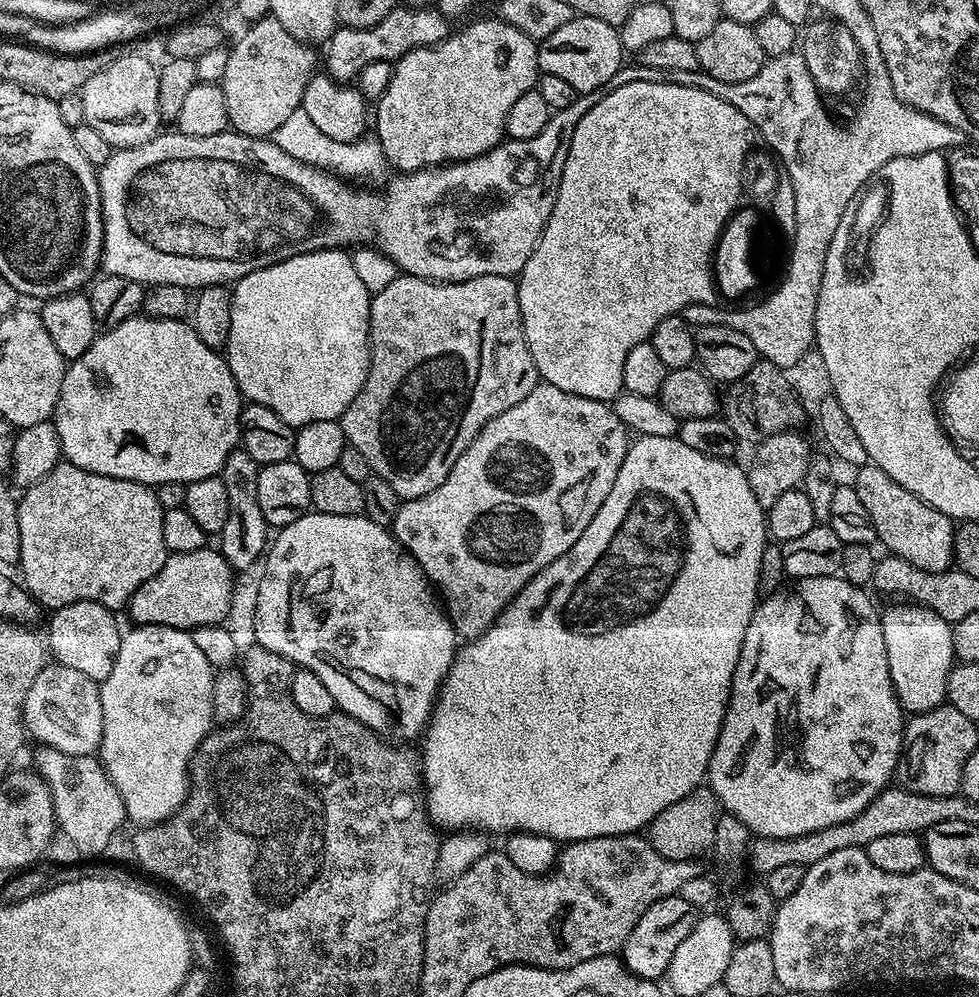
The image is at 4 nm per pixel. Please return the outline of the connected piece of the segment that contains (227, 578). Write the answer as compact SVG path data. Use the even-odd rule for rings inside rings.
M215 547L190 550L190 554L173 552L154 578L142 582L142 586L134 590L127 602L126 612L132 615L131 623L136 626L157 624L191 630L227 621L228 611L232 608L232 576L234 569Z

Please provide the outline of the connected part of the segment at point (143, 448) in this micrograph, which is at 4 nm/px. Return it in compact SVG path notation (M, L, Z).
M137 314L118 326L101 331L90 346L90 350L86 350L86 354L82 354L77 360L71 361L65 367L62 390L54 413L54 423L58 430L61 457L67 463L78 466L82 470L90 470L94 474L102 474L110 478L133 480L149 486L155 486L162 482L182 482L189 485L196 480L219 476L223 473L226 458L230 458L240 444L241 407L240 388L236 385L235 378L232 377L227 359L219 351L206 346L206 343L198 338L191 323L184 320Z

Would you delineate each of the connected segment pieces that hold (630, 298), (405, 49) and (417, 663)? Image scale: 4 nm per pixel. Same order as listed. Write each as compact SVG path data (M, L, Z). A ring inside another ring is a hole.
M661 80L630 82L626 86L618 86L605 91L604 97L593 108L586 110L586 114L582 114L578 126L574 126L574 138L570 138L570 150L566 154L566 166L562 170L562 178L558 186L558 198L554 202L554 210L542 230L540 241L536 243L536 249L530 254L524 269L518 273L518 298L520 299L520 317L524 323L524 337L528 343L530 354L534 358L534 366L539 379L543 383L553 384L558 386L558 390L566 390L570 394L578 394L582 398L594 398L595 400L612 402L621 394L624 386L622 382L622 365L626 363L626 354L630 354L630 350L634 350L634 346L645 343L651 337L652 331L658 326L658 322L662 322L662 318L681 315L686 306L705 304L706 301L712 300L712 284L708 284L708 252L712 252L712 240L716 240L716 231L722 226L724 216L728 216L728 204L732 204L734 198L742 195L740 175L744 172L744 159L747 158L748 151L752 148L752 136L754 140L752 123L746 118L746 114L742 114L742 110L738 110L730 102L726 102L706 90L698 90L694 86L663 84Z
M398 6L382 18L373 28L337 27L326 42L328 48L328 67L326 72L337 82L352 82L358 74L362 74L370 62L386 62L401 60L410 50L434 46L450 35L449 17L443 16L439 8L404 8Z
M310 510L302 518L290 522L290 526L281 528L275 533L263 557L264 573L261 574L260 585L256 588L256 617L252 620L252 628L256 631L255 643L286 658L297 669L305 668L318 674L319 680L326 685L326 690L330 690L330 694L334 697L337 709L362 722L371 732L392 742L412 742L408 740L414 739L415 736L417 739L428 726L432 707L436 704L436 695L440 693L440 688L448 677L452 659L456 657L458 637L448 620L447 611L442 607L433 585L420 568L419 562L396 541L395 536L385 525L383 528L382 525L367 520L366 517L367 515L364 514L339 516Z

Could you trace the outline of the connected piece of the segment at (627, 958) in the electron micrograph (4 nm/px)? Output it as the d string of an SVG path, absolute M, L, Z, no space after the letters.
M678 894L654 902L654 906L650 906L650 910L638 918L638 926L630 930L630 938L626 938L622 949L625 969L637 980L659 981L659 976L661 979L667 973L670 958L674 958L674 950L678 950L680 943L686 939L686 934L694 930L697 919L698 909Z

